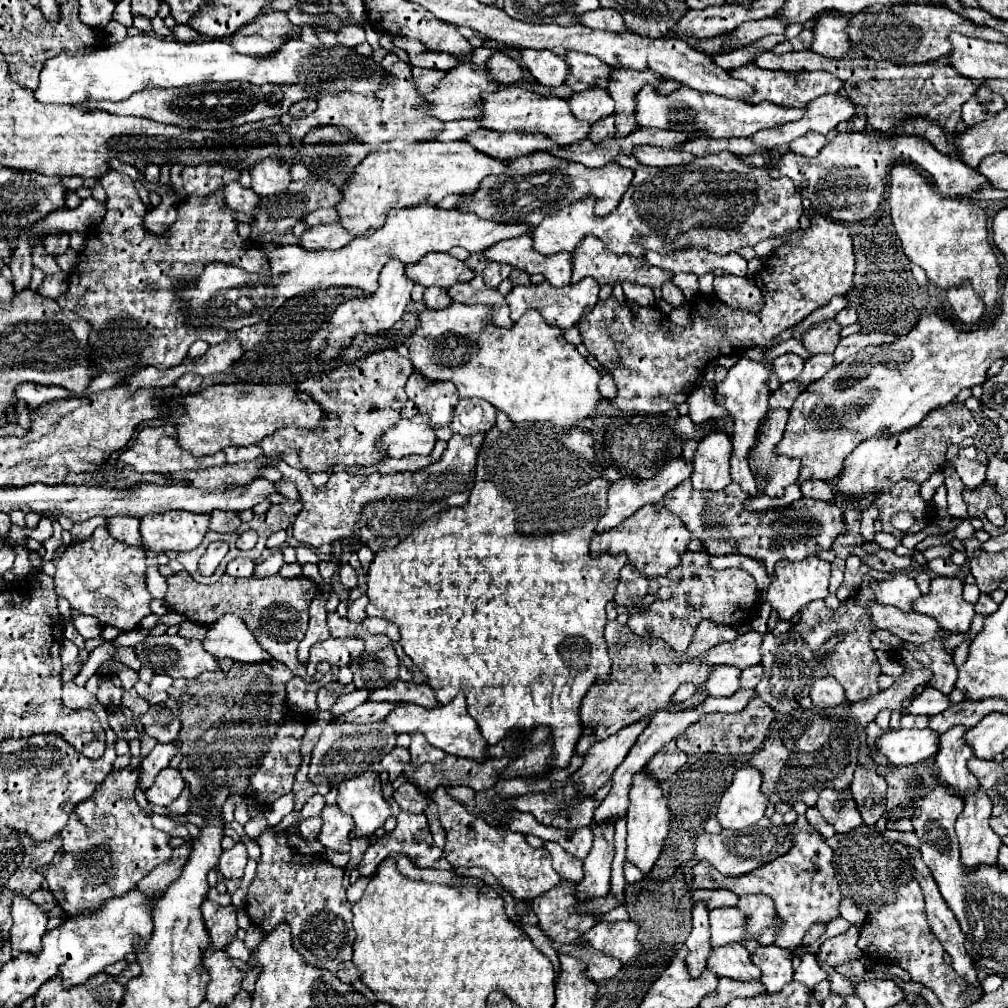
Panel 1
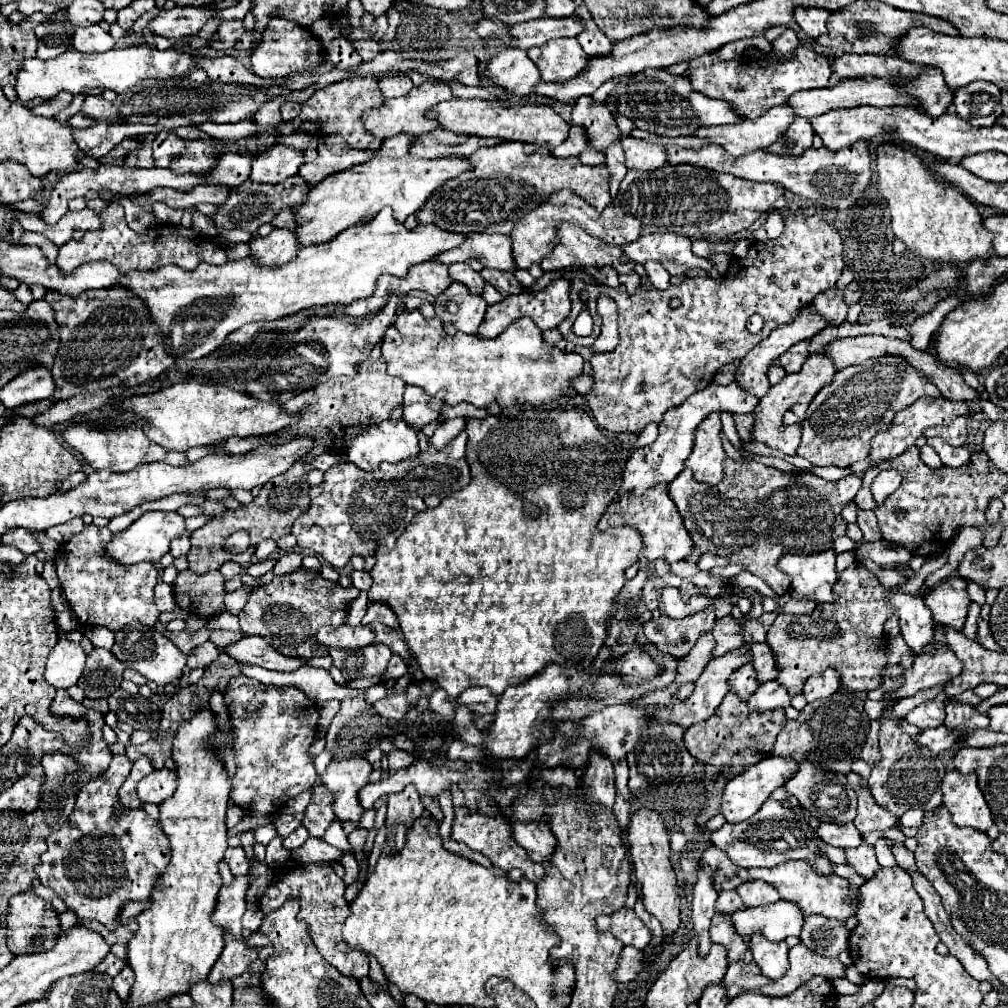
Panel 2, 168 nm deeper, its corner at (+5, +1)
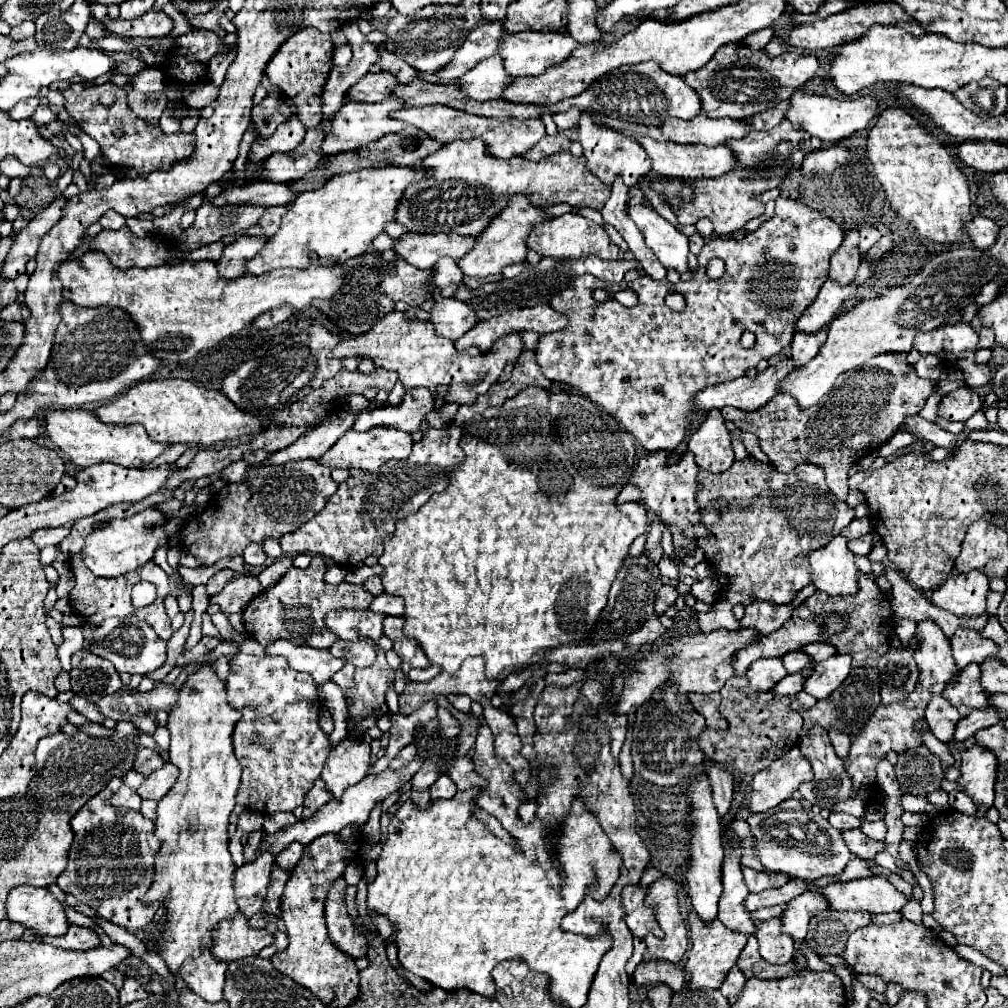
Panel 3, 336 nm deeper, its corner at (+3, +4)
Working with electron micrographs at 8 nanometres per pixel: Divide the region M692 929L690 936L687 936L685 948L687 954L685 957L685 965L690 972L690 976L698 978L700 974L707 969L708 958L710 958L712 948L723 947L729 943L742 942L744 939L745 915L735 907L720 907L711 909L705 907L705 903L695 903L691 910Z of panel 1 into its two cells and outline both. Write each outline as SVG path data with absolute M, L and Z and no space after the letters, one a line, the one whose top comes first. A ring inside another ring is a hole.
M695 903L691 910L692 929L687 936L685 948L687 954L685 965L690 976L698 978L707 969L708 958L711 955L709 911L705 903Z
M720 907L709 911L711 948L723 947L744 939L745 915L735 907Z

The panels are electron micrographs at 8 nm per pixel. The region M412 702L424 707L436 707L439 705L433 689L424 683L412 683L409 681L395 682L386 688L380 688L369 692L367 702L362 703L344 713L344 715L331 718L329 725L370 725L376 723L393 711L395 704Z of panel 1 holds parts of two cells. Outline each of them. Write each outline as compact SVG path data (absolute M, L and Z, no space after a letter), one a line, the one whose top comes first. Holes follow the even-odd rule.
M409 681L395 682L386 688L380 688L369 692L367 702L390 702L392 704L412 702L424 707L436 707L439 705L433 689L424 683L412 683Z
M364 702L359 707L355 707L344 713L344 715L336 716L331 718L329 725L370 725L370 723L376 723L384 718L386 715L393 711L395 704L390 702Z

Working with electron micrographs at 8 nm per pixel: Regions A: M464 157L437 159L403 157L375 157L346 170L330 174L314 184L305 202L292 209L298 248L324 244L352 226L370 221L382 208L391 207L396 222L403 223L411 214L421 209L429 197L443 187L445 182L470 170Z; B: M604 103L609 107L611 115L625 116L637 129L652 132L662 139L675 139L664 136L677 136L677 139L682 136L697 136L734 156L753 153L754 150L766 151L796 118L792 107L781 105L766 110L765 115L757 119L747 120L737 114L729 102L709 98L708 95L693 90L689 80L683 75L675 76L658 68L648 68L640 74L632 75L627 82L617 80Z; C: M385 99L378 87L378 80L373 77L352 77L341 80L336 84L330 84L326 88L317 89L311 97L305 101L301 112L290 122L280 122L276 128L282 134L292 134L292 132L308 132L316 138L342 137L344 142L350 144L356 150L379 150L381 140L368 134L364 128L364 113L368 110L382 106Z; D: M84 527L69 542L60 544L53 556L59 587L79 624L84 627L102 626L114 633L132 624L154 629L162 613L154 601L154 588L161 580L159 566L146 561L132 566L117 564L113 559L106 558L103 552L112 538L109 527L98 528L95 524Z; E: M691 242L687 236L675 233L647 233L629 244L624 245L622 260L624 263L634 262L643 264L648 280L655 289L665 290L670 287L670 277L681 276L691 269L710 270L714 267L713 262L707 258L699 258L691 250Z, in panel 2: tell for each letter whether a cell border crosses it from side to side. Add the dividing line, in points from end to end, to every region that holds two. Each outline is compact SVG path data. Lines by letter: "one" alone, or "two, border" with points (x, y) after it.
A: one
B: two, border (745, 119), (734, 124), (700, 125), (691, 134)
C: one
D: one
E: two, border (645, 265), (649, 260), (656, 261), (662, 266), (669, 277)

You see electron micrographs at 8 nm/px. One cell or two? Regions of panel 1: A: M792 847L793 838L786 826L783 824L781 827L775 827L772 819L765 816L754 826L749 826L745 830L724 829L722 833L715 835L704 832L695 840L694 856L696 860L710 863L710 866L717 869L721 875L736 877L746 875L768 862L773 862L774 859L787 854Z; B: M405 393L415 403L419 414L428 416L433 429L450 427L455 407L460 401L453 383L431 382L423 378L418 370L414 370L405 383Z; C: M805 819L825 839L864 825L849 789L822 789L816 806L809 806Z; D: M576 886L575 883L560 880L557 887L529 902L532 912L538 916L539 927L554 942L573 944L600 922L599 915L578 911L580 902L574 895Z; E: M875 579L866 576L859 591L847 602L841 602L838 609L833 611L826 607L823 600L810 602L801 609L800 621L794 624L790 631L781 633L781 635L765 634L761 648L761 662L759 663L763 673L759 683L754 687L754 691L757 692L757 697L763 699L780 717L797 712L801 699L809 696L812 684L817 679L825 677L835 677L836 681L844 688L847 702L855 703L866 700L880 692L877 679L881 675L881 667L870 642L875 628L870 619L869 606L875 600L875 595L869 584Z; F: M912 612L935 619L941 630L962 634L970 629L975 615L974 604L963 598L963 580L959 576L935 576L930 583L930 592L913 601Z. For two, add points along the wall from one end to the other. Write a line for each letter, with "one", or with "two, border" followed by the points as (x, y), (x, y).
A: one
B: one
C: two, border (816, 806), (821, 816), (837, 833)
D: one
E: one
F: one

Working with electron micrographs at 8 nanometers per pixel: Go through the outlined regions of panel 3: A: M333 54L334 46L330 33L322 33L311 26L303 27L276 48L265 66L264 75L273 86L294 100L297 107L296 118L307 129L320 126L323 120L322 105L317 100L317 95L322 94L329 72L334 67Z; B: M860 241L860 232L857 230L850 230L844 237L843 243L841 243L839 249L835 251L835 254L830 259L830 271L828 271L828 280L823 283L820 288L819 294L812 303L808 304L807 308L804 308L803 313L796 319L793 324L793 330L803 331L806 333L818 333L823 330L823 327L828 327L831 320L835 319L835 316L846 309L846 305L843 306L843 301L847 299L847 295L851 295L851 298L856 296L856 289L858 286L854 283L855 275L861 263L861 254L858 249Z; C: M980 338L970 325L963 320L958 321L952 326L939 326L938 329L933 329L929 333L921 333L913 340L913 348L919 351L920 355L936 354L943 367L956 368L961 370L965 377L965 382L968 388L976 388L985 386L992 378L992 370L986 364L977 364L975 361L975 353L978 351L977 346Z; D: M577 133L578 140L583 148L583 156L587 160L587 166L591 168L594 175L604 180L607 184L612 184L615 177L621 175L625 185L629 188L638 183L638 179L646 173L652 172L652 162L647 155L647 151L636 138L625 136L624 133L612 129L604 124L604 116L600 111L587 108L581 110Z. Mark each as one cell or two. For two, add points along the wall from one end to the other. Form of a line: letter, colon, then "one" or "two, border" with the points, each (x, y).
A: one
B: two, border (827, 280), (837, 282), (840, 285), (853, 282)
C: one
D: one

